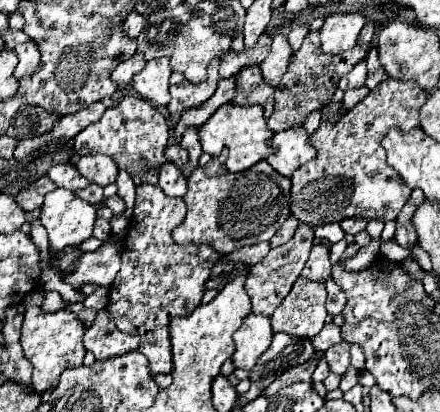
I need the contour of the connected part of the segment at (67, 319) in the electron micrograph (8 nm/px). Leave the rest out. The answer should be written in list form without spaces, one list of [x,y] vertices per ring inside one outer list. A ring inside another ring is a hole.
[[[27,306],[23,328],[21,328],[21,346],[25,350],[25,358],[33,364],[33,388],[37,392],[45,392],[57,386],[59,376],[65,368],[81,366],[85,348],[83,348],[85,328],[81,320],[75,318],[69,310],[43,312],[39,306]]]

